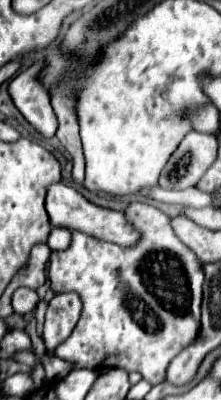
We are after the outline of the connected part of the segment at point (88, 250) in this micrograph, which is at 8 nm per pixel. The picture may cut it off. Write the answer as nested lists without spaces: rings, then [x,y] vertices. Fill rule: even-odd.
[[[130,202],[124,208],[126,220],[140,232],[140,240],[134,246],[118,246],[84,232],[72,232],[72,246],[68,250],[52,252],[48,262],[48,280],[54,292],[76,292],[82,300],[82,314],[72,334],[56,346],[54,354],[62,360],[70,360],[76,368],[124,368],[128,372],[140,372],[150,384],[164,380],[164,372],[170,360],[188,344],[196,340],[200,328],[200,302],[204,270],[196,254],[174,234],[170,218],[148,204]]]

